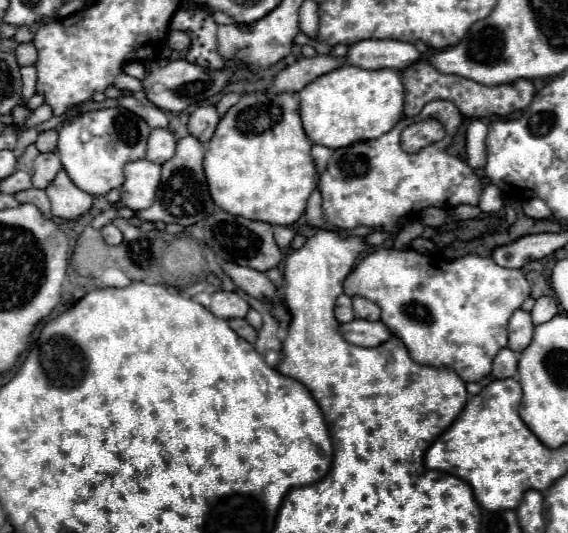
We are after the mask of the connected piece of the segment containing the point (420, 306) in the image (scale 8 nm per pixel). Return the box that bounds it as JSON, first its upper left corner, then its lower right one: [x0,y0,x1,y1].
[344,249,530,381]

